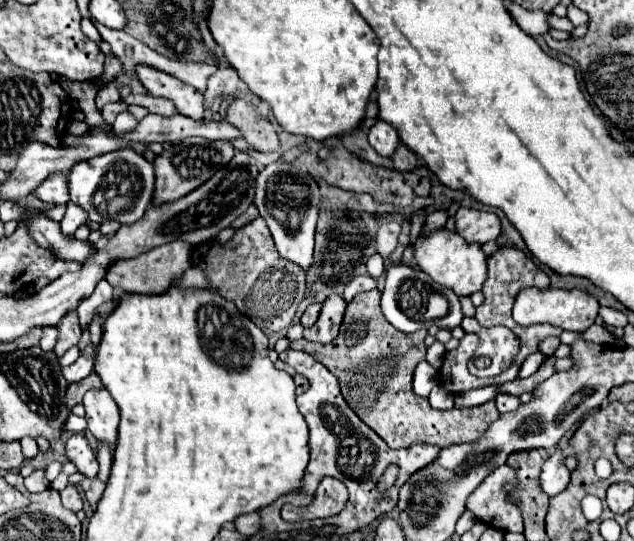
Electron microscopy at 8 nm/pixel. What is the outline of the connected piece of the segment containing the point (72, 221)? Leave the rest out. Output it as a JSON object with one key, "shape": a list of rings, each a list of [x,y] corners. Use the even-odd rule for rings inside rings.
{"shape":[[[69,202],[65,218],[61,220],[61,230],[65,234],[73,234],[81,224],[87,224],[87,214],[83,214],[83,210],[79,210],[79,206],[75,206],[73,202]]]}

